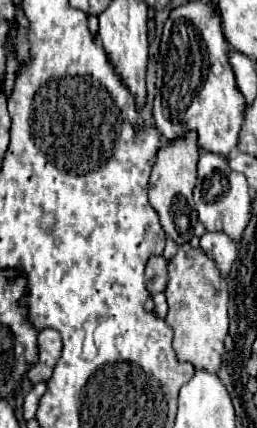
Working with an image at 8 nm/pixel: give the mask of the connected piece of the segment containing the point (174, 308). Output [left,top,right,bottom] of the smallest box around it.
[165,244,227,372]

